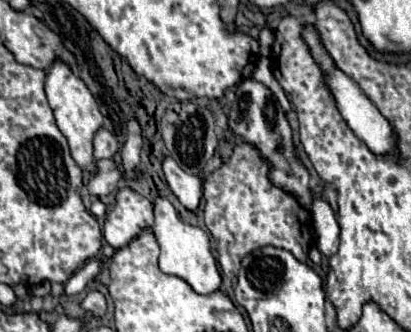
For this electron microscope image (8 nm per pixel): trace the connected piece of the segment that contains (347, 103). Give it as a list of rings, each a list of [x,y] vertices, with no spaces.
[[[307,25],[305,27],[305,31],[303,31],[303,39],[307,41],[307,45],[311,47],[311,53],[313,53],[313,57],[315,57],[315,61],[323,67],[323,71],[327,73],[327,85],[331,87],[331,93],[333,93],[333,97],[335,97],[335,101],[337,101],[337,109],[341,111],[341,115],[343,115],[343,119],[347,121],[347,125],[353,129],[353,133],[361,139],[361,141],[365,141],[365,145],[373,151],[373,153],[391,153],[391,151],[395,151],[395,139],[393,139],[393,129],[391,129],[391,125],[389,125],[389,121],[377,111],[377,107],[363,95],[363,91],[353,83],[353,79],[349,79],[345,73],[341,73],[337,67],[335,67],[335,63],[333,63],[333,59],[327,55],[327,51],[323,49],[323,45],[321,45],[321,39],[317,37],[317,33],[315,33],[315,29],[311,27],[311,25]]]

